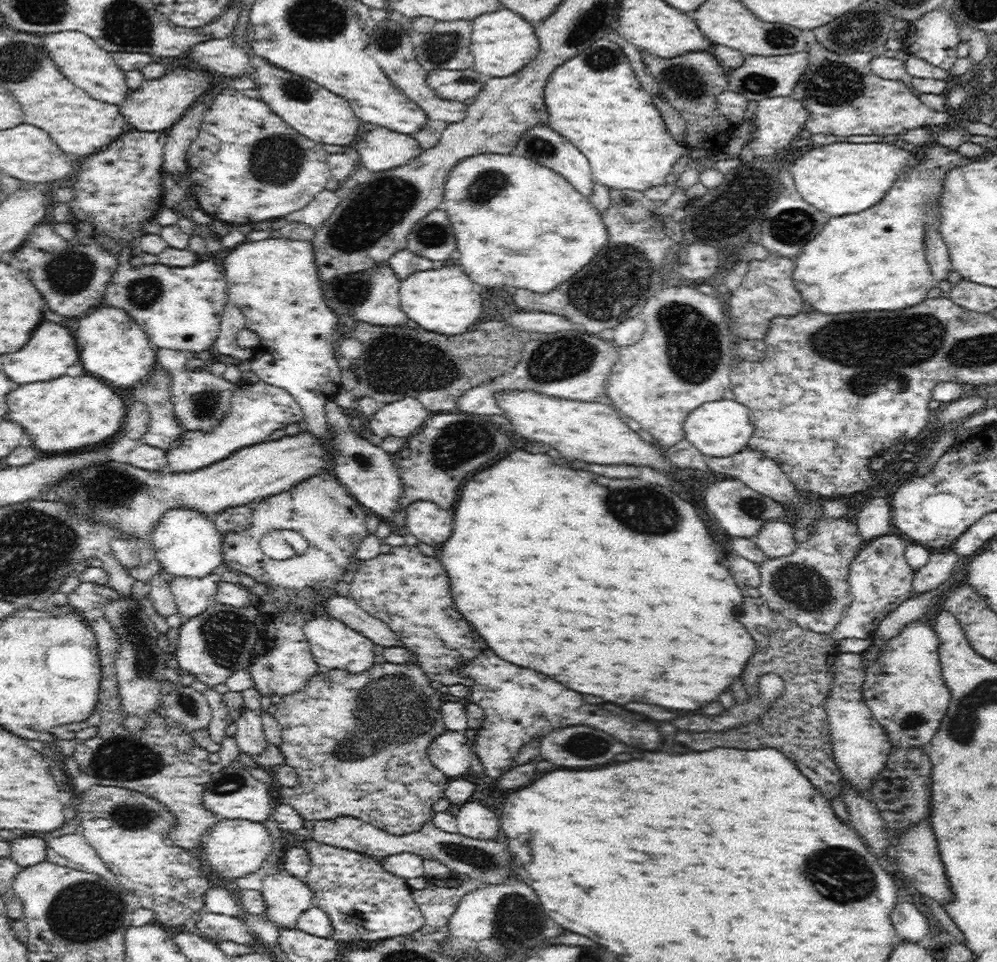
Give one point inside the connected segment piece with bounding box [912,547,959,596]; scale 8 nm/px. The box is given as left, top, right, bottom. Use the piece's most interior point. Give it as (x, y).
(938, 569)

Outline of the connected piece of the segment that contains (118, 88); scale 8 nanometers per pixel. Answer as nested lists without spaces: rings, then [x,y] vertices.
[[[62,31],[41,35],[44,48],[56,63],[60,72],[78,88],[85,90],[92,98],[108,104],[122,103],[126,98],[126,71],[122,70],[111,53],[104,50],[91,36],[80,31]]]

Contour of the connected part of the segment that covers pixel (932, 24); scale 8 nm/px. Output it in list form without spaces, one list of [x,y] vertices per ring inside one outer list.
[[[941,6],[909,24],[902,46],[910,55],[951,71],[959,58],[956,47],[960,42],[959,24],[952,18],[949,9]]]

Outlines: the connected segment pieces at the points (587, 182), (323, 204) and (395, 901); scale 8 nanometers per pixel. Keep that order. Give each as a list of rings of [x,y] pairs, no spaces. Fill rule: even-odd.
[[[536,126],[531,130],[528,130],[523,134],[522,139],[516,146],[516,152],[514,155],[524,156],[531,159],[536,163],[546,166],[558,172],[558,174],[564,174],[564,178],[584,196],[590,196],[592,194],[592,188],[594,188],[594,182],[592,182],[592,174],[590,174],[590,166],[588,166],[588,160],[582,156],[582,152],[570,144],[568,140],[564,140],[558,132],[554,132],[550,126]]]
[[[325,189],[305,208],[281,218],[288,223],[305,222],[317,230],[331,217],[339,202],[340,199],[336,196],[336,192]]]
[[[312,837],[306,841],[305,849],[311,858],[311,869],[305,883],[312,889],[314,904],[323,908],[332,921],[333,938],[338,941],[354,942],[354,940],[382,941],[416,932],[424,922],[423,914],[413,893],[404,878],[386,871],[380,859],[369,854],[332,846],[315,841]]]

